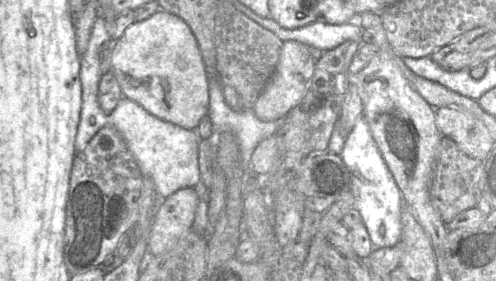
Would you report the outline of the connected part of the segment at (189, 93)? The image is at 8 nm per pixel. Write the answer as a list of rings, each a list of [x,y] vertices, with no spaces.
[[[158,9],[143,21],[135,21],[118,39],[110,58],[123,97],[135,101],[157,118],[187,130],[196,130],[209,110],[209,75],[204,65],[197,40],[188,24],[179,16]]]

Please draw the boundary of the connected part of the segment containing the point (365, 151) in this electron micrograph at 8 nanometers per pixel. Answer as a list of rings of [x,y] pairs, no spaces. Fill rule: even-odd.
[[[361,116],[348,132],[340,157],[353,175],[350,191],[355,196],[354,207],[361,214],[362,222],[369,233],[373,248],[393,247],[401,240],[401,213],[404,200],[364,116]]]

